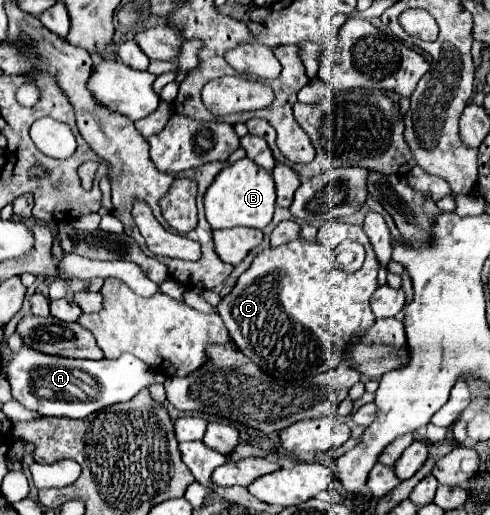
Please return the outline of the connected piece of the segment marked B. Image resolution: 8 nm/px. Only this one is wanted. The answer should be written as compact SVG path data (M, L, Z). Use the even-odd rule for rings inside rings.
M242 158L230 166L226 166L210 184L210 188L204 194L204 210L208 224L218 228L264 228L270 224L272 214L276 208L276 194L274 194L274 180L272 174L260 166L256 166L252 160Z

